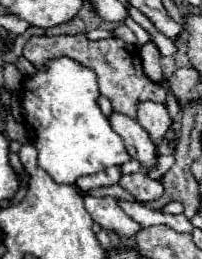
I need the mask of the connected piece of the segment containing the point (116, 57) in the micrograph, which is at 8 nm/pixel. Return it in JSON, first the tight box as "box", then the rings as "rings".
{"box":[24,33,166,117],"rings":[[[84,33],[68,37],[68,35],[60,35],[60,37],[32,37],[26,45],[24,45],[24,57],[40,67],[46,59],[50,57],[70,57],[76,59],[78,63],[90,67],[96,71],[98,75],[98,85],[100,85],[100,93],[104,97],[110,99],[114,111],[120,111],[122,115],[128,117],[136,117],[136,105],[138,101],[158,101],[164,103],[166,101],[166,91],[150,81],[144,71],[142,71],[142,63],[140,63],[140,53],[138,49],[132,49],[132,45],[124,43],[118,37],[110,37],[110,39],[102,39],[102,41],[90,41]]]}

